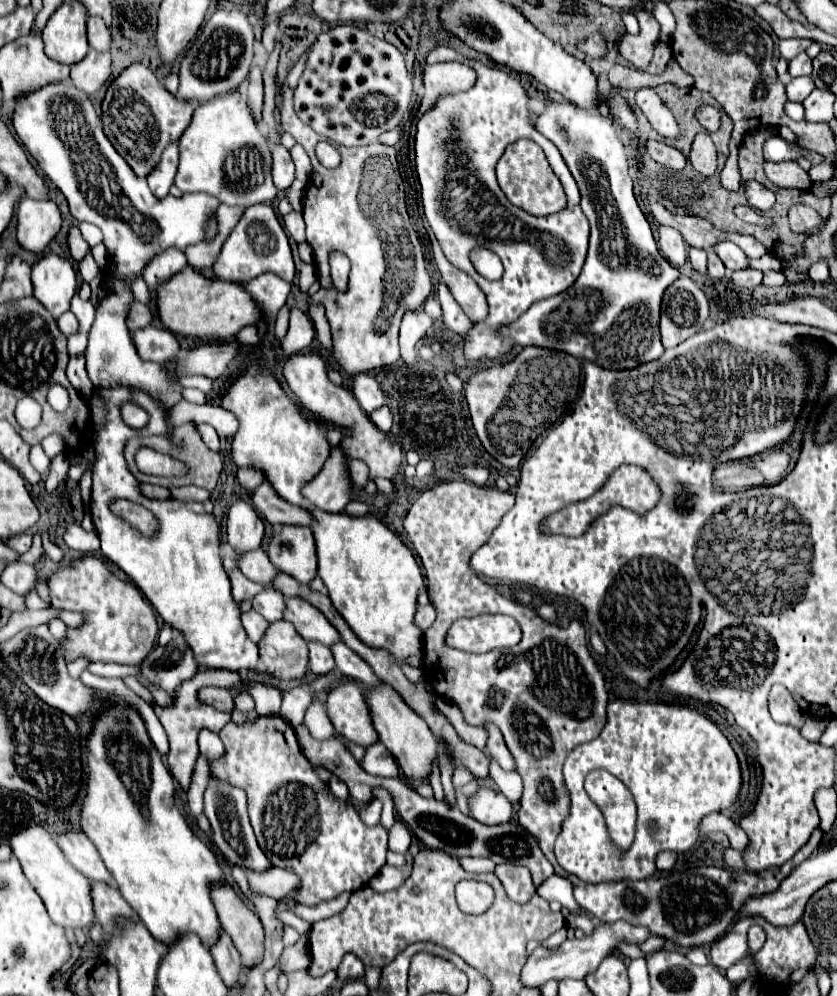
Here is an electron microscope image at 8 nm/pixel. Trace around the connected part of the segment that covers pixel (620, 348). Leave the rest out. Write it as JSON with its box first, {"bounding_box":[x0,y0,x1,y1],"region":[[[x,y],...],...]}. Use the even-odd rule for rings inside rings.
{"bounding_box":[504,100,680,370],"region":[[[566,100],[546,102],[546,112],[536,120],[536,128],[556,144],[580,188],[580,206],[590,222],[590,246],[584,268],[570,290],[532,304],[530,310],[512,326],[504,328],[506,334],[520,346],[542,346],[566,352],[570,356],[590,360],[606,370],[630,370],[638,364],[658,360],[664,354],[658,330],[660,302],[666,288],[680,276],[680,272],[660,254],[650,224],[634,198],[630,158],[624,144],[618,140],[610,122],[606,122],[596,110],[582,110]]]}

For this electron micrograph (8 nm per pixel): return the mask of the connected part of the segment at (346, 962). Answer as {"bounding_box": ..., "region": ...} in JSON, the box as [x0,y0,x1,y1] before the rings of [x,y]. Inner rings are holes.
{"bounding_box":[336,954,364,980],"region":[[[346,954],[336,974],[340,980],[362,980],[364,964],[354,954]]]}

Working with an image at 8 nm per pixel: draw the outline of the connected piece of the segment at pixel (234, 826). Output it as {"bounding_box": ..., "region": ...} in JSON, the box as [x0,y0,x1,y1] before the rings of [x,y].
{"bounding_box":[204,776,272,872],"region":[[[208,776],[208,788],[204,792],[204,814],[210,820],[214,844],[232,864],[240,866],[242,870],[252,870],[252,872],[266,872],[272,868],[270,860],[260,850],[254,838],[248,812],[246,812],[246,792],[242,788]]]}

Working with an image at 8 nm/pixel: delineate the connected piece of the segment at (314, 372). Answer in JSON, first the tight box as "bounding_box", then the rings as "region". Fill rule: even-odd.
{"bounding_box":[282,352,402,478],"region":[[[300,352],[300,354],[292,354],[282,368],[284,380],[290,386],[290,390],[298,396],[298,400],[304,404],[304,408],[314,414],[320,420],[326,422],[334,422],[338,426],[344,426],[346,432],[340,446],[344,448],[344,452],[350,458],[358,458],[364,460],[370,468],[370,478],[382,476],[382,478],[396,478],[396,474],[402,472],[402,450],[400,444],[396,444],[388,434],[380,432],[370,418],[360,410],[358,402],[354,400],[352,392],[344,386],[336,386],[328,380],[326,374],[326,360],[318,354],[318,352]]]}

